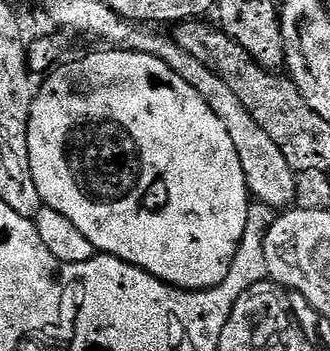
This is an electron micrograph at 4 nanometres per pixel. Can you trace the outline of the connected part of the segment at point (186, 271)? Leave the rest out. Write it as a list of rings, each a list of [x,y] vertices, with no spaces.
[[[110,48],[96,50],[99,50],[96,54],[91,54],[80,62],[68,61],[56,66],[42,79],[43,87],[34,91],[27,143],[29,168],[33,172],[33,184],[37,184],[39,201],[46,209],[61,212],[61,216],[65,216],[65,220],[69,220],[73,228],[77,228],[77,232],[81,232],[81,236],[85,236],[85,240],[95,246],[99,254],[112,254],[114,258],[149,272],[169,286],[186,288],[188,291],[211,290],[221,284],[225,276],[229,276],[231,261],[235,258],[239,241],[245,232],[249,208],[253,204],[241,160],[237,160],[237,148],[233,148],[233,140],[229,140],[229,132],[225,132],[225,124],[217,120],[213,108],[209,108],[207,101],[190,84],[181,80],[181,76],[173,72],[173,68],[141,52]]]

